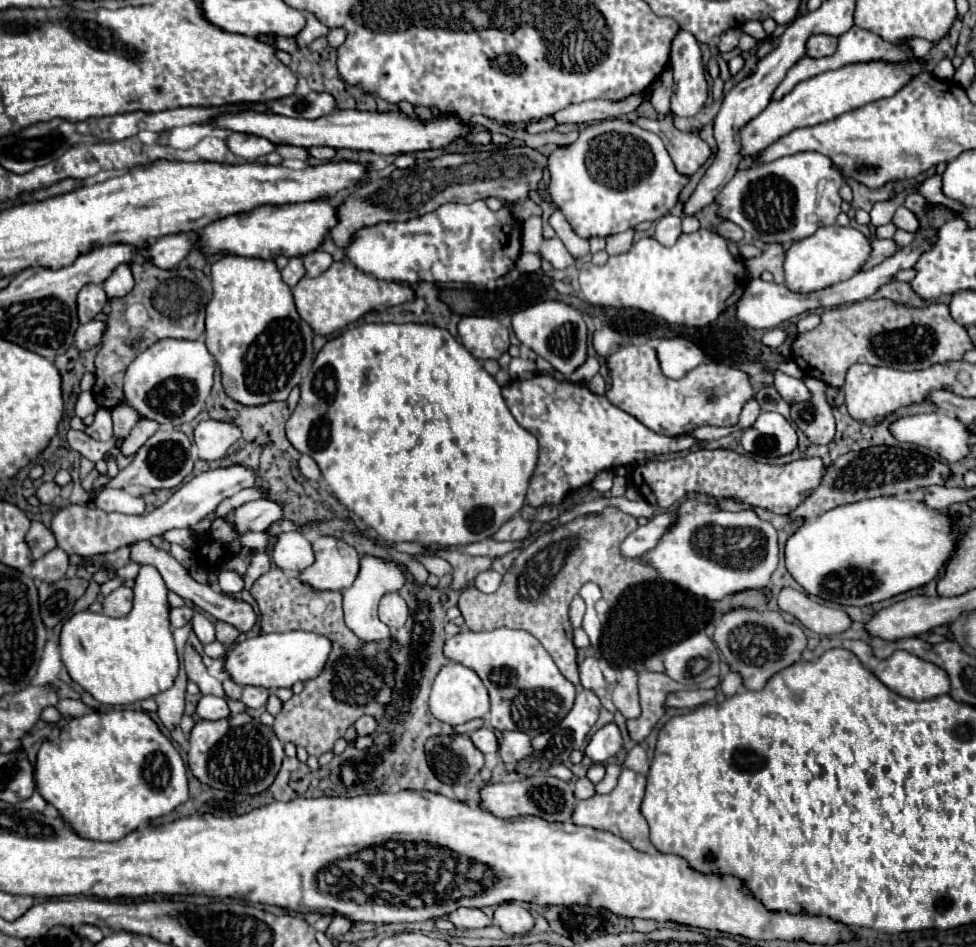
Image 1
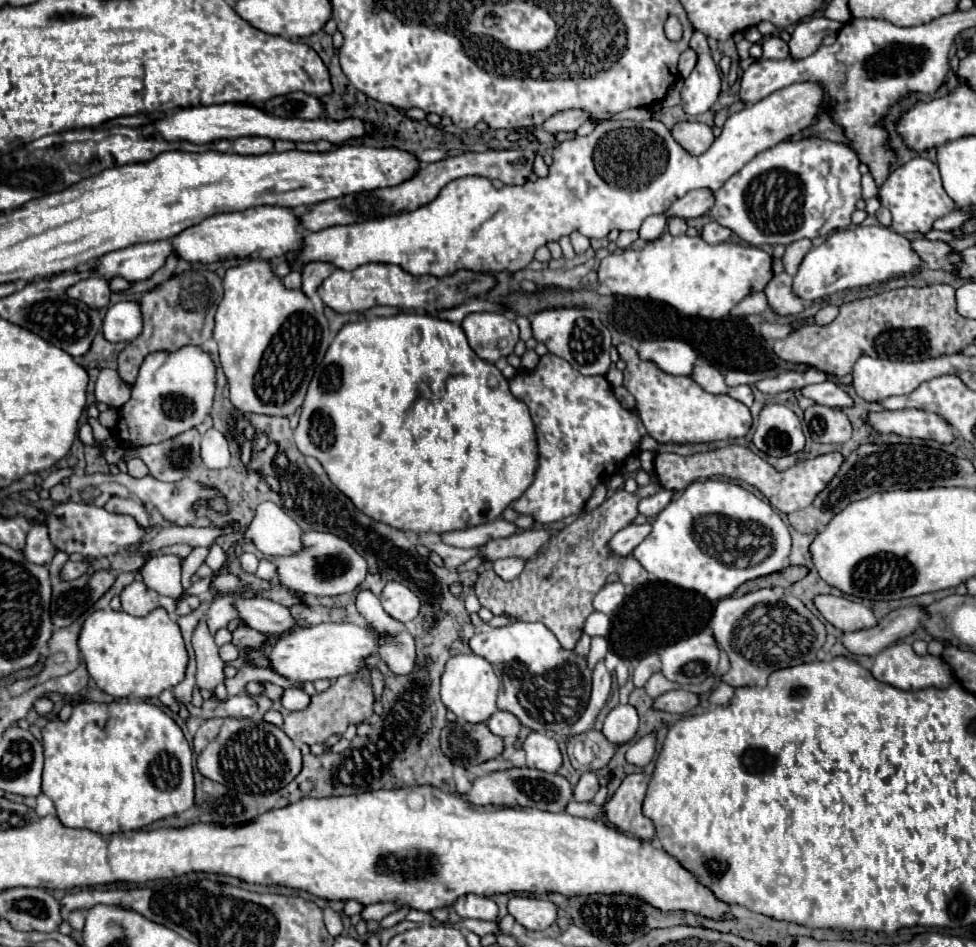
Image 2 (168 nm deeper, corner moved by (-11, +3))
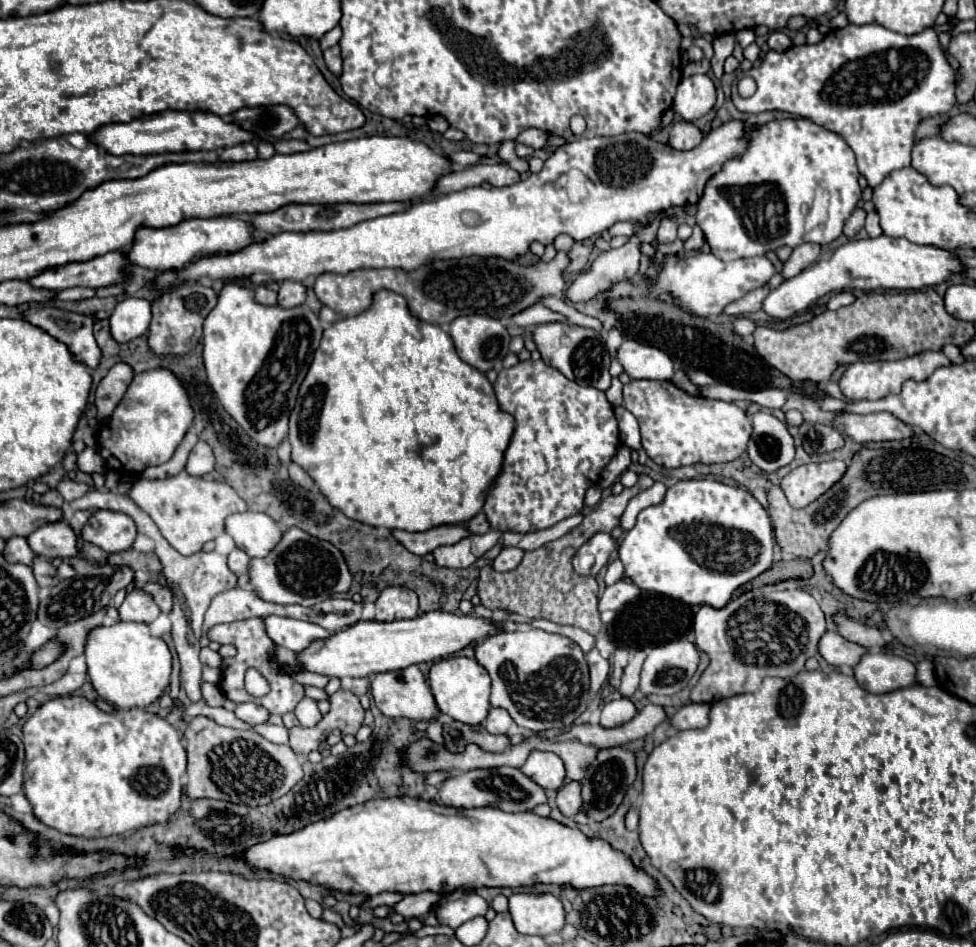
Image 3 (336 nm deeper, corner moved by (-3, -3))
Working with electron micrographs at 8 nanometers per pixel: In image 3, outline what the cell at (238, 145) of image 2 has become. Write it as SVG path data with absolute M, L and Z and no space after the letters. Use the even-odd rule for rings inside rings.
M252 143L226 147L220 155L220 161L252 161L252 159L256 159L256 147Z

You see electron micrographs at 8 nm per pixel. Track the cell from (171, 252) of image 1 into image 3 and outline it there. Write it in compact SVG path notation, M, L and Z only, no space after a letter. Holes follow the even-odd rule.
M112 251L90 261L74 261L68 265L52 267L40 275L28 279L34 289L60 291L68 287L106 287L124 279L122 269L126 267L126 257L120 251Z

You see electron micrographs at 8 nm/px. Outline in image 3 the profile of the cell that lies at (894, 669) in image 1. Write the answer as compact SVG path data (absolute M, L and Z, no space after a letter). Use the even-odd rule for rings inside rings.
M870 651L854 665L854 677L868 693L890 693L916 681L916 667L892 653Z

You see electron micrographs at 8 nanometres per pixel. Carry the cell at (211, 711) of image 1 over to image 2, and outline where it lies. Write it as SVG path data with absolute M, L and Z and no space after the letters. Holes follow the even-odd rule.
M246 693L228 697L222 707L224 707L228 717L254 717L254 713L256 713L256 703Z

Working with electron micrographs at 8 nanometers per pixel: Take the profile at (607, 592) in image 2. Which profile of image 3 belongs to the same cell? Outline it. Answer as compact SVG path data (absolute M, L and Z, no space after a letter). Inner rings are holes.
M624 579L616 581L614 585L608 585L598 601L598 609L606 611L606 609L620 609L622 605L630 603L632 599L636 599L640 595L640 587L634 583L626 583Z

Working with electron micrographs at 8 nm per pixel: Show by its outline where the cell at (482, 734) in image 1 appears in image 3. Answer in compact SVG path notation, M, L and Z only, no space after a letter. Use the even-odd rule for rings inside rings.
M492 707L490 713L488 713L488 717L486 717L486 721L484 721L484 727L486 727L490 733L498 735L498 733L506 733L512 723L514 723L514 721L512 721L512 717L508 715L506 709L500 709L500 707L494 709L494 707Z

